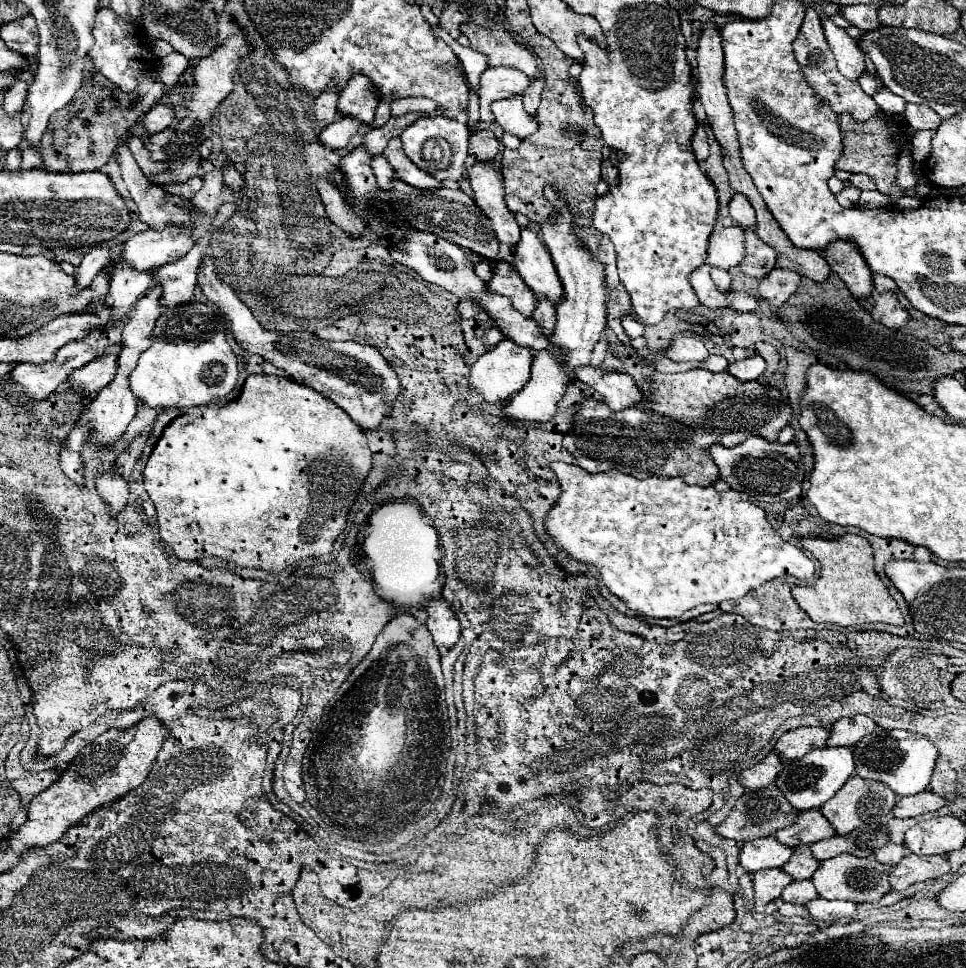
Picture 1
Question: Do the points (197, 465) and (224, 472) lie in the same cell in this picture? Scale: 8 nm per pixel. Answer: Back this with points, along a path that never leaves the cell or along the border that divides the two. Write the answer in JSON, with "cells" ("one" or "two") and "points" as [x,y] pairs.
{"cells":"one","points":[[212,464]]}

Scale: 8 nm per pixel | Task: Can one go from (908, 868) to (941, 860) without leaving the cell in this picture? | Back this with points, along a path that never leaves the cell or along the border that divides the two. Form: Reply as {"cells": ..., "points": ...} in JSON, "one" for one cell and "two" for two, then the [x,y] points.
{"cells":"one","points":[[929,867]]}

